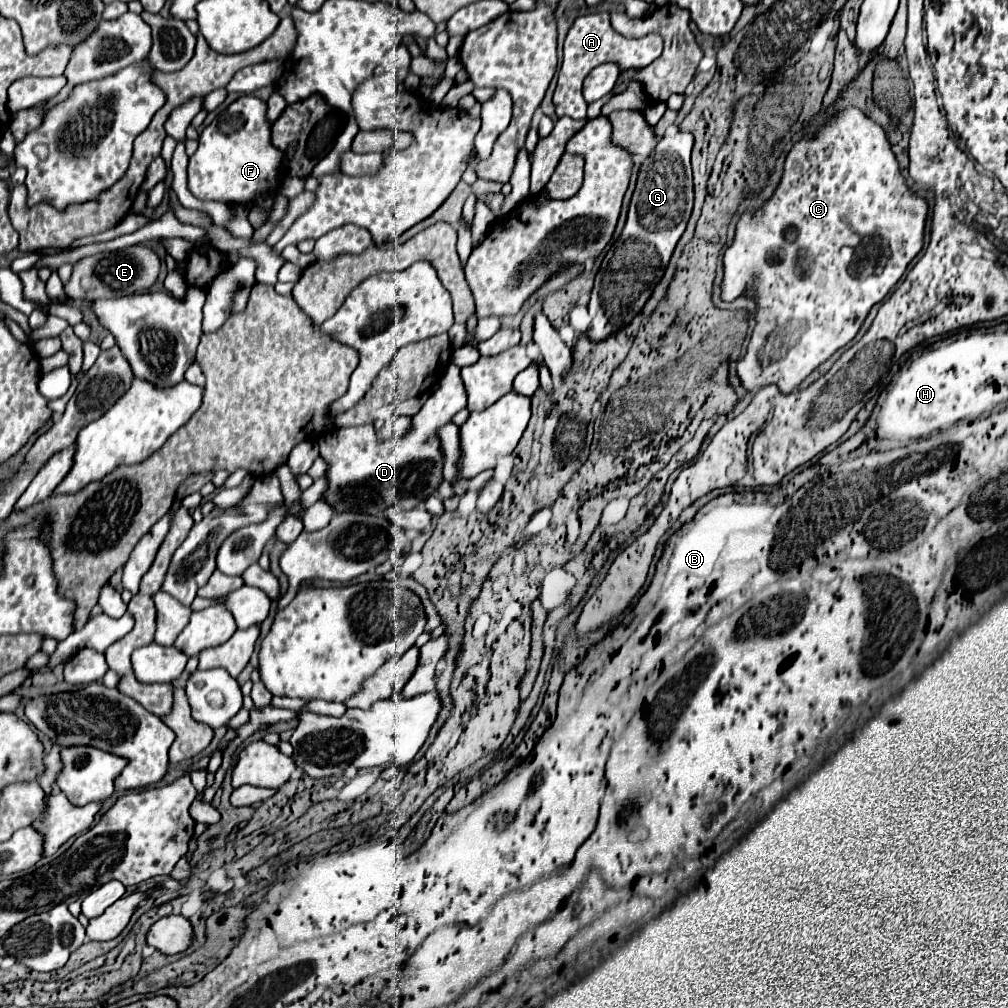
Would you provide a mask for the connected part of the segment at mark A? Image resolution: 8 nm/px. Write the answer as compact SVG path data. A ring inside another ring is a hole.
M599 11L588 13L575 19L573 27L567 33L565 39L565 51L563 51L563 63L559 69L559 83L553 95L555 111L559 117L569 115L573 119L586 118L586 101L583 99L581 87L583 79L589 75L589 71L601 63L615 61L619 63L621 69L631 69L631 67L647 67L651 61L655 61L663 51L663 39L657 33L639 37L639 39L627 39L617 33L611 26L610 13ZM585 73L585 75L583 75Z

